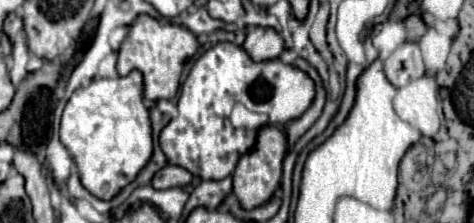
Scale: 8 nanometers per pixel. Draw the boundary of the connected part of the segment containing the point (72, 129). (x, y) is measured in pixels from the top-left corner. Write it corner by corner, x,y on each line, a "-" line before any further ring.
134,70
128,76
94,78
88,86
74,90
62,112
60,140
78,166
82,186
96,198
114,198
152,156
152,128
142,96
142,74

